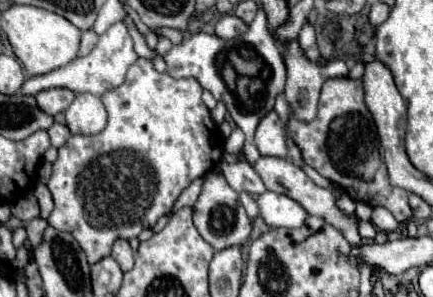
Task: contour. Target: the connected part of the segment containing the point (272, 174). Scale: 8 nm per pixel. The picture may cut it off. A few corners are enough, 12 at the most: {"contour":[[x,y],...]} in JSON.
{"contour":[[261,157],[253,169],[269,191],[301,203],[309,215],[337,227],[359,247],[357,221],[343,215],[335,195],[301,167]]}

